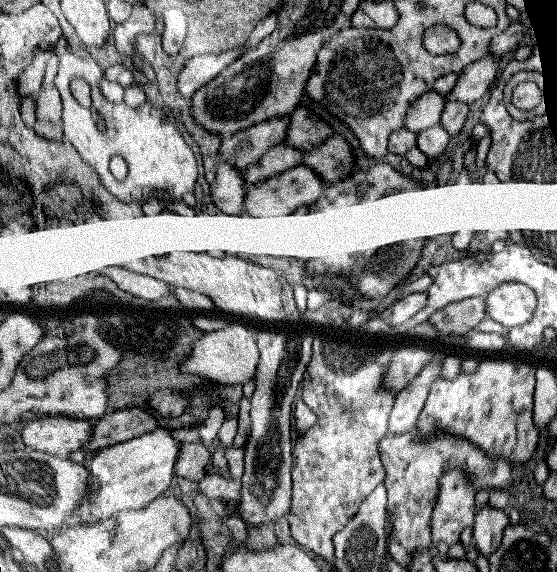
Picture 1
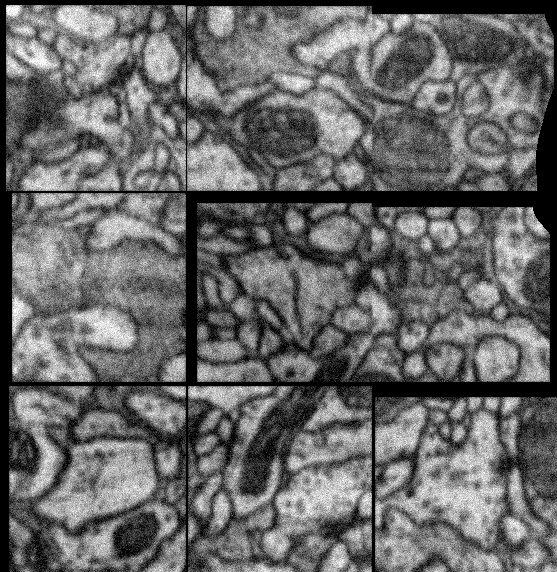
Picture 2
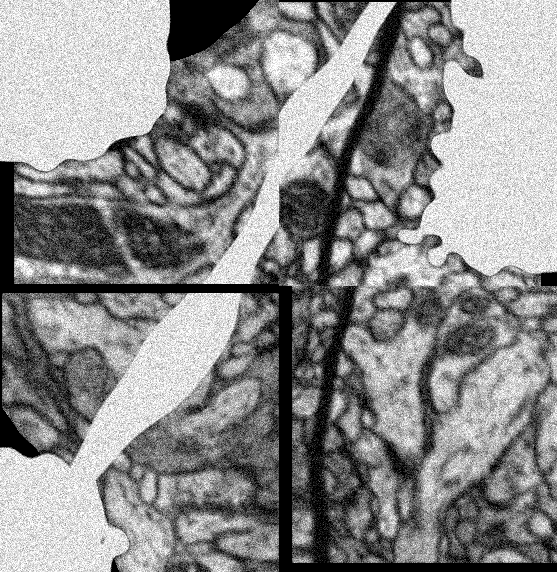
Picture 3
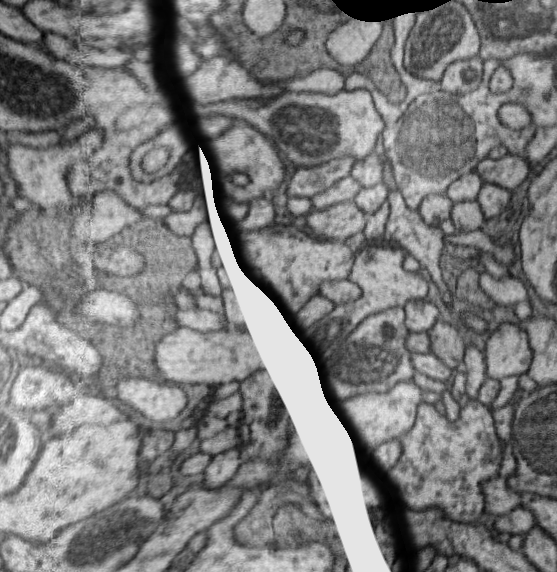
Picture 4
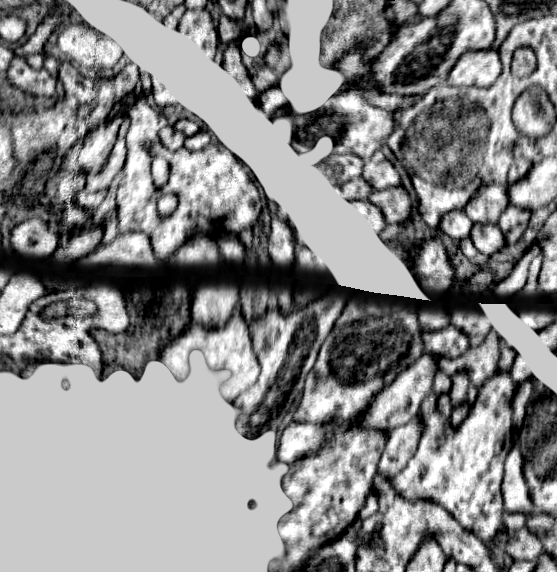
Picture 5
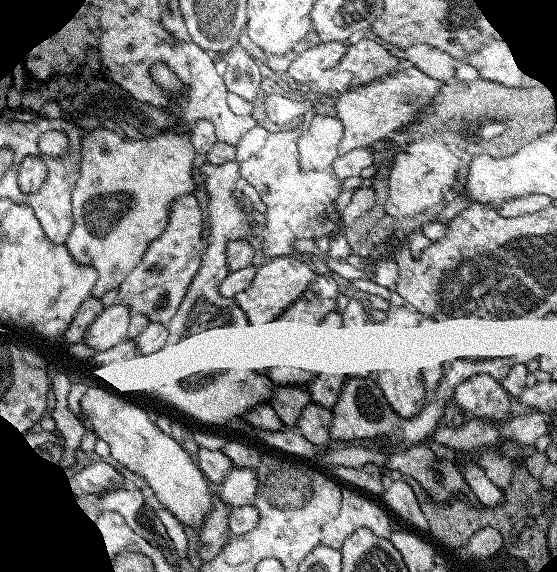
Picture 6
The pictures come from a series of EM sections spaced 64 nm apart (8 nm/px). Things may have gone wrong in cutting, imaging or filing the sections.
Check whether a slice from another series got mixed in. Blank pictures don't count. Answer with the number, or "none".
none

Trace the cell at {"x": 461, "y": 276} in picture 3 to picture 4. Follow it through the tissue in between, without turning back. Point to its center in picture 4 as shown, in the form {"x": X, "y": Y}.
{"x": 420, "y": 317}

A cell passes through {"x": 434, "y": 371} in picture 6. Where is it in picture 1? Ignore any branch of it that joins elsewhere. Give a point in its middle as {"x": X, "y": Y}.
{"x": 135, "y": 97}

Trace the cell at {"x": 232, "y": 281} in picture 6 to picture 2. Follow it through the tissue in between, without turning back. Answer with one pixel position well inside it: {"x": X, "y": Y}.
{"x": 350, "y": 320}

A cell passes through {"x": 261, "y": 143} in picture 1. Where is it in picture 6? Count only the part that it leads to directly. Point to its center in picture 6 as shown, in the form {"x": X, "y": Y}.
{"x": 354, "y": 320}

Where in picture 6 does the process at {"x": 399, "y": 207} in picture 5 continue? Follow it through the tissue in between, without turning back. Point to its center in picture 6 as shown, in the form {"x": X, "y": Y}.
{"x": 290, "y": 400}

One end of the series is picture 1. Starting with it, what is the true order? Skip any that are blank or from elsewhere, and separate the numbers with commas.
1, 5, 2, 4, 3, 6

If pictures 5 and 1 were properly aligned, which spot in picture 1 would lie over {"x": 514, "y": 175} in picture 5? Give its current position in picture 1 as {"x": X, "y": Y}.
{"x": 437, "y": 86}

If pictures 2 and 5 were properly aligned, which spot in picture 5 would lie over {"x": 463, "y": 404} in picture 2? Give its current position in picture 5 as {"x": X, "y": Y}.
{"x": 468, "y": 365}

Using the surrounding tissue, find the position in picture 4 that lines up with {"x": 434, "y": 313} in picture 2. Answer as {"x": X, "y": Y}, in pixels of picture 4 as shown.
{"x": 450, "y": 299}

